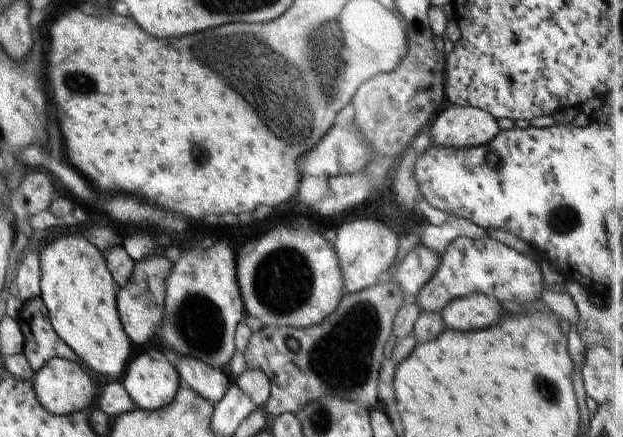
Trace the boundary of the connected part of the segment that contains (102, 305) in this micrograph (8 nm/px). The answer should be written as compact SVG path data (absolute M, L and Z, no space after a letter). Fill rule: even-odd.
M69 233L51 240L40 252L39 265L39 297L45 303L49 320L59 338L73 351L88 367L101 376L123 376L131 358L133 343L123 330L118 308L116 305L118 284L111 276L106 265L106 258L97 245L89 242L79 233Z

